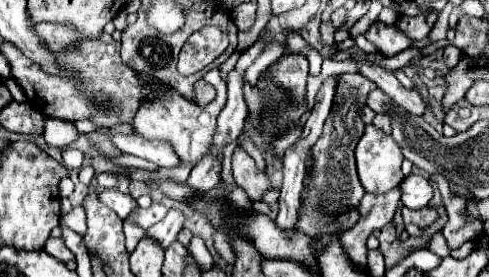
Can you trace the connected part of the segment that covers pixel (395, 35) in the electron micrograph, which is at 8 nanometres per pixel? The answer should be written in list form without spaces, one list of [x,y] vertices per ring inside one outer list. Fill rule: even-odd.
[[[375,22],[365,32],[365,38],[379,50],[379,54],[383,54],[387,58],[389,56],[395,56],[401,50],[405,50],[405,48],[411,46],[411,40],[401,30],[397,30],[395,26],[381,24],[381,22]]]

